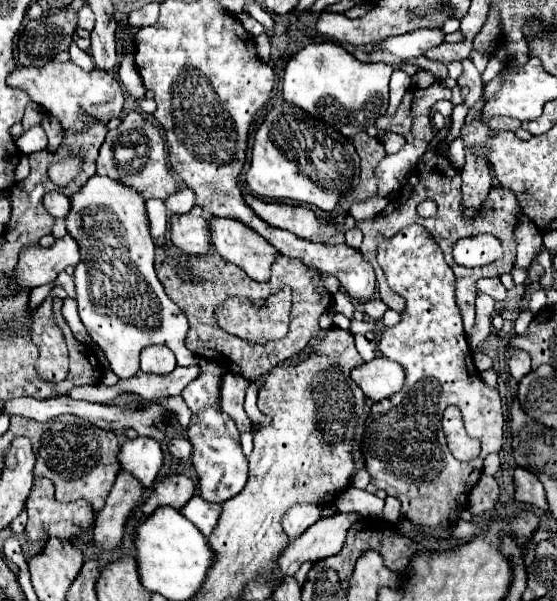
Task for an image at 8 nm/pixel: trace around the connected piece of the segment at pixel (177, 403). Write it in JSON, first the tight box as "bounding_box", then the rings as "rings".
{"bounding_box":[147,395,192,427],"rings":[[[181,395],[172,396],[165,399],[155,399],[153,401],[148,401],[147,404],[150,405],[153,402],[160,405],[162,404],[167,411],[176,415],[179,423],[181,423],[183,427],[188,427],[192,418],[192,412],[186,405]]]}

